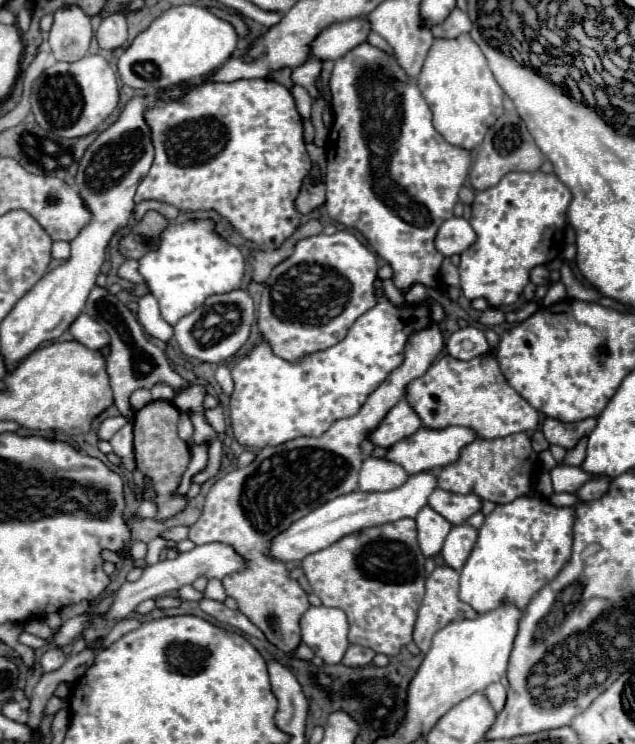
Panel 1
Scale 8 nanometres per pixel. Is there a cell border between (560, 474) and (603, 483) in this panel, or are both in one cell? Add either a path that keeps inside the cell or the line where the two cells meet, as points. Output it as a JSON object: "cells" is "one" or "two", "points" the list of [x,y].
{"cells":"two","points":[[576,493],[583,485],[585,485],[585,483],[587,483],[587,481],[598,479],[598,476]]}

